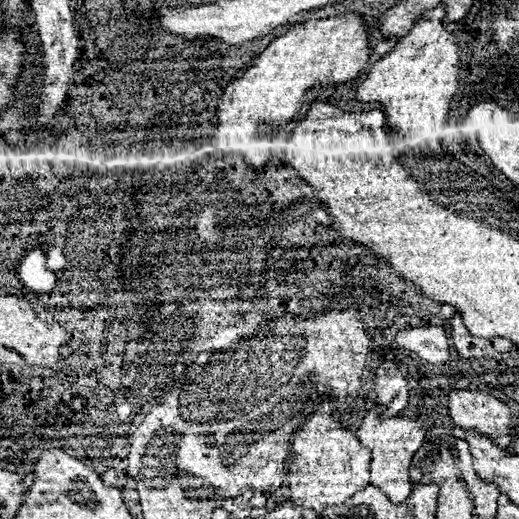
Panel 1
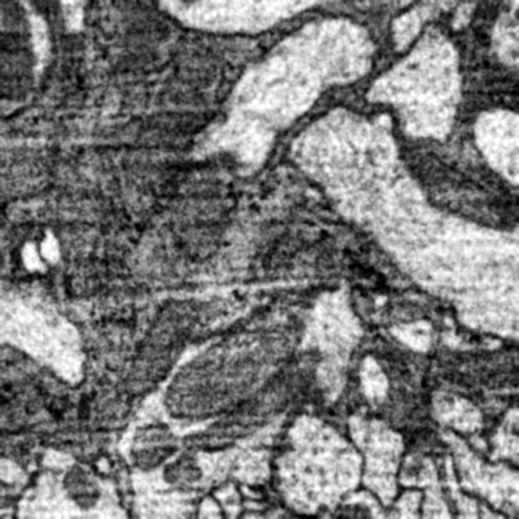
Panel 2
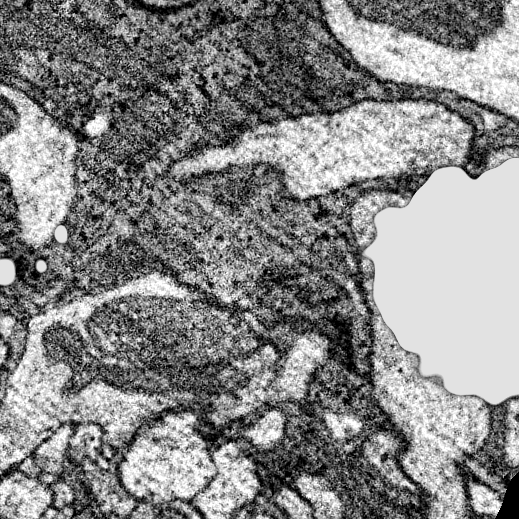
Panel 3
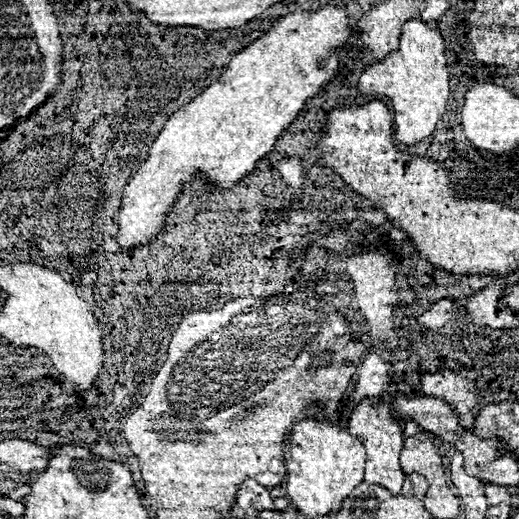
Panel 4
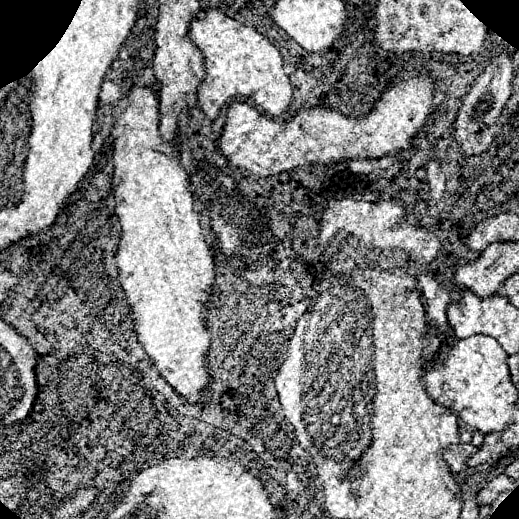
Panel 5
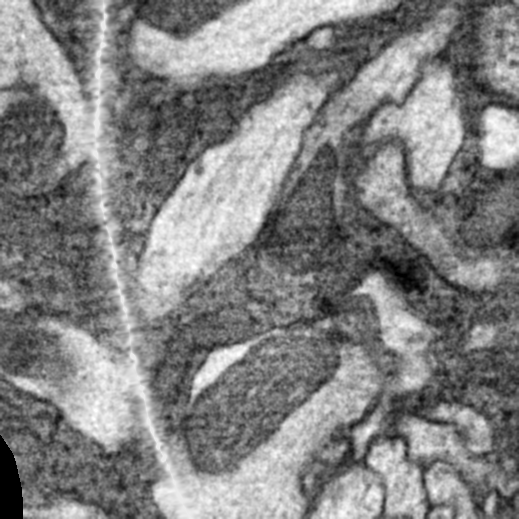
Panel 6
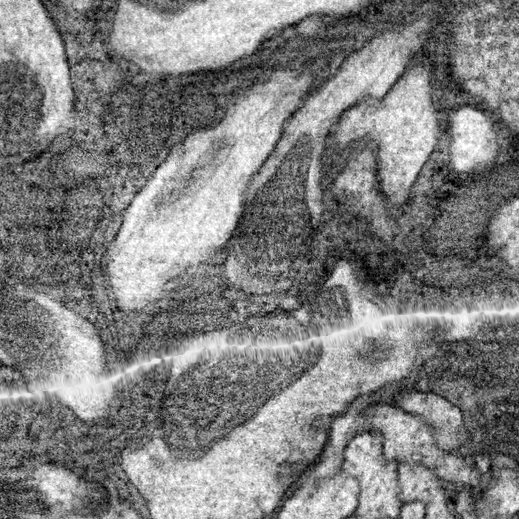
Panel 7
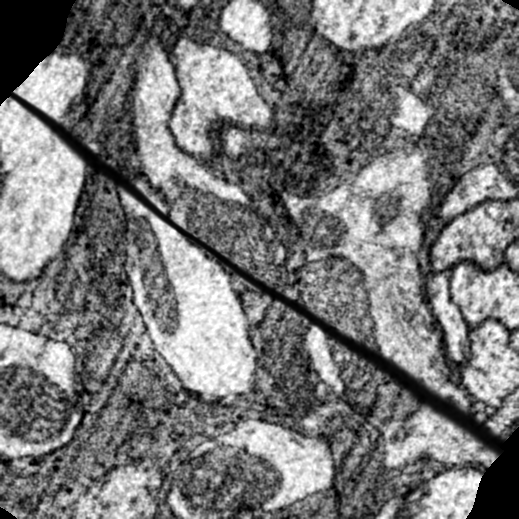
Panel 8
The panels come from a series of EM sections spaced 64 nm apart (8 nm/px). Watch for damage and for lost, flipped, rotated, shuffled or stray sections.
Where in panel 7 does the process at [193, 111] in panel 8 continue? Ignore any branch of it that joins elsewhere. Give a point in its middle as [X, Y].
[403, 129]

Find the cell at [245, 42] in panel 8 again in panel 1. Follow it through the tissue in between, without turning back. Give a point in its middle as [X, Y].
[512, 138]

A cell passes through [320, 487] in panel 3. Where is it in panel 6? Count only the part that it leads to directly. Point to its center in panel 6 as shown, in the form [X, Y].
[478, 434]

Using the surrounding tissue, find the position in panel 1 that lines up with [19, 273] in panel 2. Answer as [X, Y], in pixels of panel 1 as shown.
[19, 286]

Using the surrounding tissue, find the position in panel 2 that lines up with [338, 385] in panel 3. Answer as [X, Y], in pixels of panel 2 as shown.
[390, 303]

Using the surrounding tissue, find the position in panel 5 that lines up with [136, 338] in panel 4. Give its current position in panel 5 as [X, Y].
[256, 439]

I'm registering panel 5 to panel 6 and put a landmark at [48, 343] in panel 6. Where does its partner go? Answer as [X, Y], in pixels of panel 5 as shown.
[156, 496]

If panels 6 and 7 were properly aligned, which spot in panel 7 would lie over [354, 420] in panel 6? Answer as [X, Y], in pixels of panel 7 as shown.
[334, 411]

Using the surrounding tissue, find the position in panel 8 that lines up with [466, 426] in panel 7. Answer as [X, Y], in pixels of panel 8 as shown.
[508, 161]

